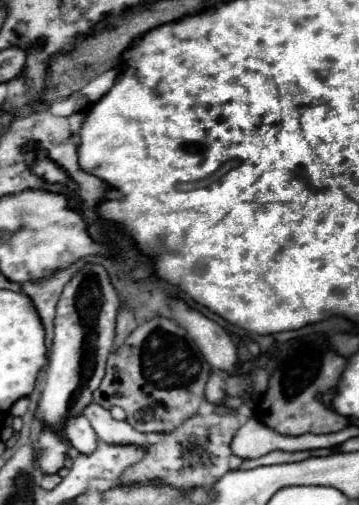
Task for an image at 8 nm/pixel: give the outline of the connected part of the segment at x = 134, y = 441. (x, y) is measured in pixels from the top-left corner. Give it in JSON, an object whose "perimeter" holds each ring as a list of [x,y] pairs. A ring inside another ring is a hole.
{"perimeter":[[[89,404],[89,408],[85,408],[83,416],[87,416],[87,420],[91,422],[97,438],[101,442],[105,442],[105,444],[113,444],[113,446],[139,446],[143,450],[147,450],[153,444],[147,434],[137,432],[129,422],[113,420],[109,410],[101,408],[99,404]]]}

